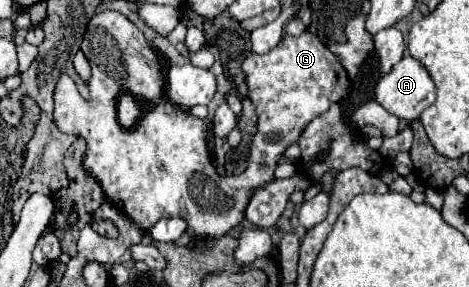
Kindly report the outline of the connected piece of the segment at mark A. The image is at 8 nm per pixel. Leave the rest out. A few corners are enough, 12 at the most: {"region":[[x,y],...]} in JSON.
{"region":[[406,54],[376,86],[376,102],[400,120],[436,100],[420,60]]}

